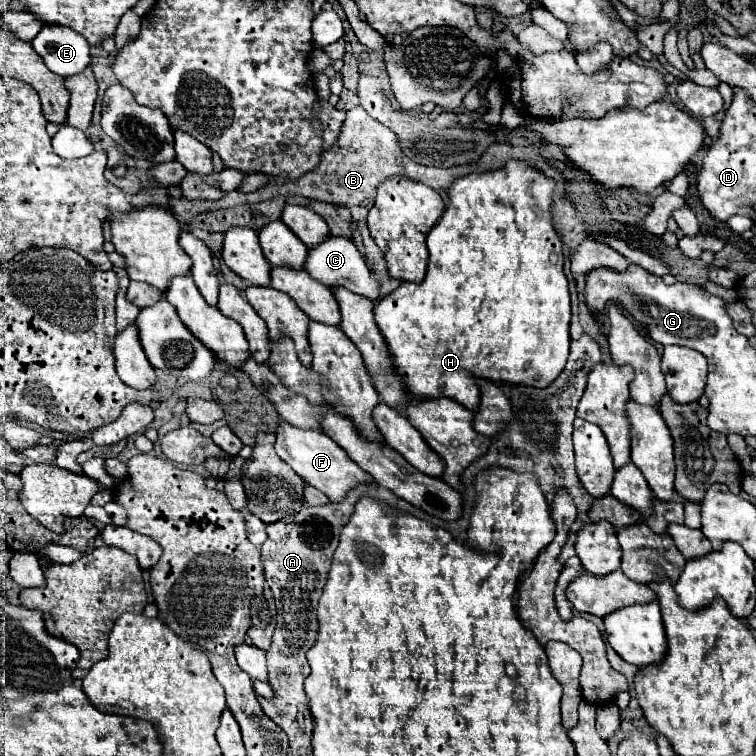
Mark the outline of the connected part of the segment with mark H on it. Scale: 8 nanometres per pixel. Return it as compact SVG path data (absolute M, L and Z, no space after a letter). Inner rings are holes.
M508 161L504 167L496 171L484 171L484 173L470 173L464 175L448 187L448 203L440 217L440 221L434 225L434 229L426 237L426 245L430 251L428 271L422 283L402 283L396 291L392 291L388 297L380 299L374 307L376 325L380 327L388 349L392 351L394 365L404 381L408 385L408 393L412 397L450 397L464 405L470 411L478 409L478 385L472 381L474 377L484 377L492 381L504 381L504 383L524 383L532 387L546 387L552 383L560 371L566 365L568 351L570 351L570 291L568 281L564 275L564 253L562 253L562 237L556 233L554 221L552 221L552 193L556 189L556 181L546 177L538 167L530 165L528 161Z

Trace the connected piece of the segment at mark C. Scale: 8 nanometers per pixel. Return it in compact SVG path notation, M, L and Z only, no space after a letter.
M328 235L316 247L310 247L308 249L308 257L304 261L304 269L312 277L322 281L322 285L326 285L326 287L342 285L342 287L350 289L352 293L358 293L358 295L364 295L364 297L370 297L370 299L376 299L380 295L378 285L376 285L370 269L364 263L364 257L358 253L358 249L352 245L352 241L346 239L346 237Z

